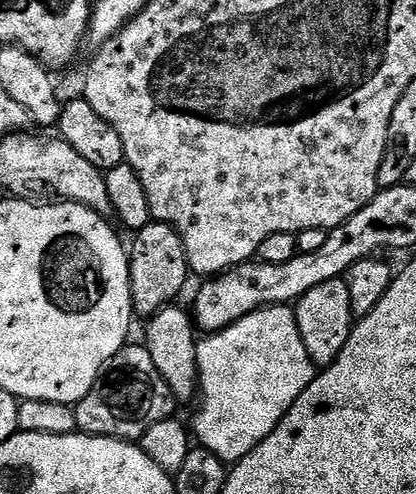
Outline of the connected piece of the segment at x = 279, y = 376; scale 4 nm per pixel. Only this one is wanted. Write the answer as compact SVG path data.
M267 305L254 313L244 315L227 329L203 336L198 343L198 384L202 406L194 413L192 433L201 448L212 451L221 461L236 463L244 459L288 415L292 403L300 399L316 376L316 366L304 348L304 339L300 339L300 327L294 318L290 305Z

